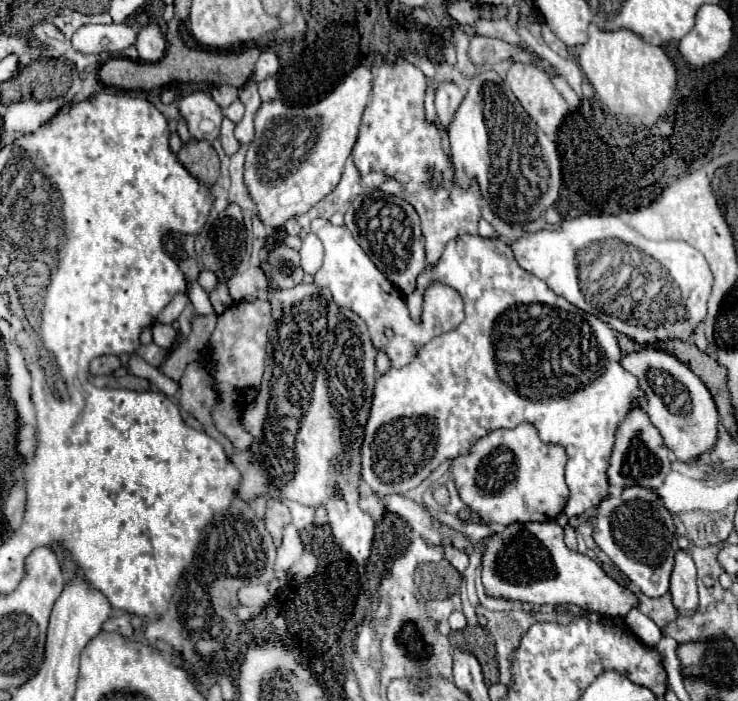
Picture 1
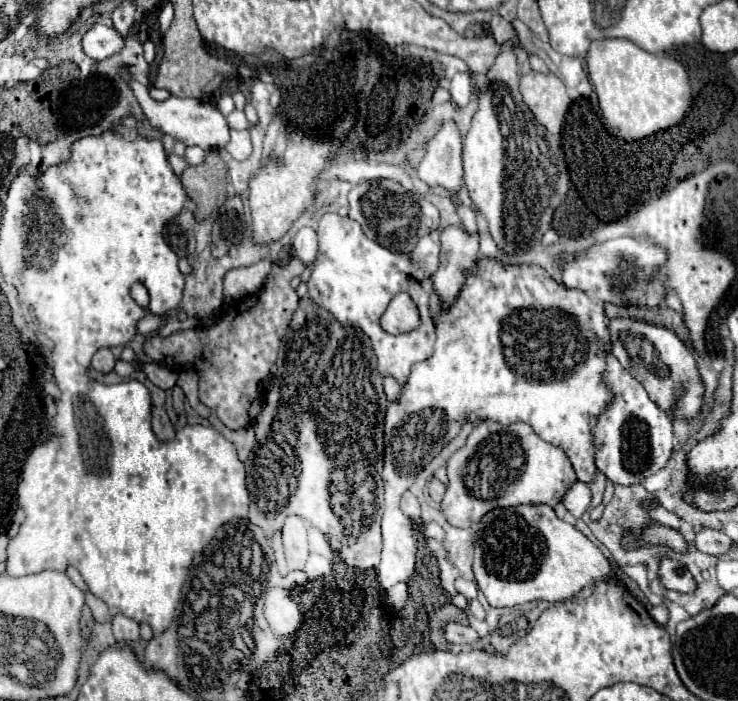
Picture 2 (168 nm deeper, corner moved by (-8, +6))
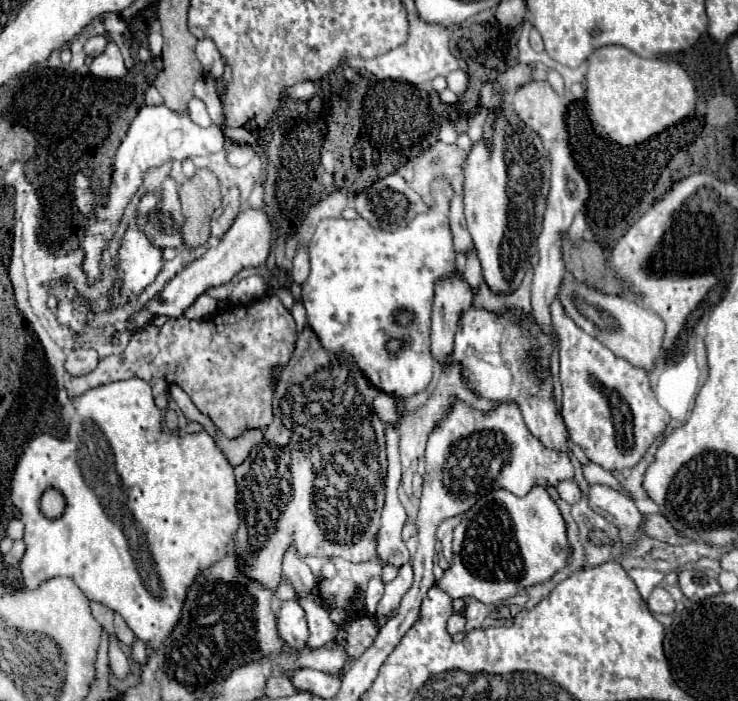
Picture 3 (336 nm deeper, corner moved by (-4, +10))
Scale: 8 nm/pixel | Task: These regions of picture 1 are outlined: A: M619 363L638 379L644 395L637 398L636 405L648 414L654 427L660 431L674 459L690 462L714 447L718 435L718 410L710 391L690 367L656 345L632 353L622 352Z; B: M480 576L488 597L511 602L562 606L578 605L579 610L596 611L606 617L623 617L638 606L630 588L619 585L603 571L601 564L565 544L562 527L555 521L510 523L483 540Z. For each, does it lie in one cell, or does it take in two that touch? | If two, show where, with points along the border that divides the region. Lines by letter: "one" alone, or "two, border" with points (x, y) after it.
A: one
B: one

